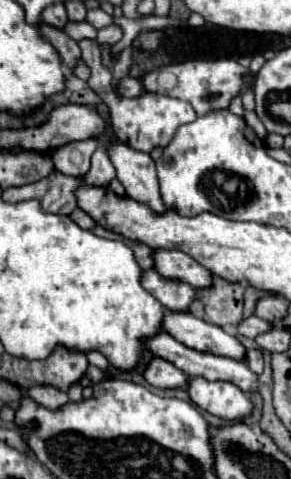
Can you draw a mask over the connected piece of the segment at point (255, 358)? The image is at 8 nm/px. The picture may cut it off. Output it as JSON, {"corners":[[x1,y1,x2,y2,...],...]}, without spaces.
{"corners":[[247,350,247,358,245,358,247,366,255,372,255,374,261,374,263,372,263,356,259,350]]}

